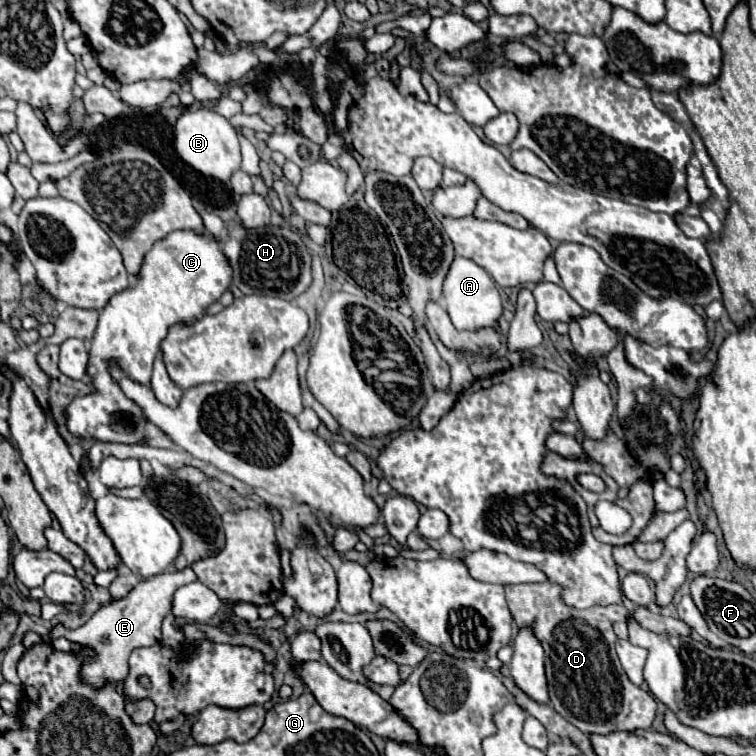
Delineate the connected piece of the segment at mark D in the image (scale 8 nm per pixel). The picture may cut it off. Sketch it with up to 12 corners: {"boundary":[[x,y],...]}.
{"boundary":[[507,584],[517,626],[545,650],[551,706],[585,734],[651,728],[613,622],[559,586]]}

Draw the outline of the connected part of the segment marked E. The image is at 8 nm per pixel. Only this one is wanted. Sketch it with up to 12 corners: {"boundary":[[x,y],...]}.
{"boundary":[[187,566],[141,580],[81,628],[55,636],[87,644],[83,680],[123,682],[129,654],[161,642],[161,622]]}

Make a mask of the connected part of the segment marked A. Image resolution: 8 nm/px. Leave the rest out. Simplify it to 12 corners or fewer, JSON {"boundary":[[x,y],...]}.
{"boundary":[[455,256],[439,304],[457,330],[495,326],[501,296],[483,266]]}

